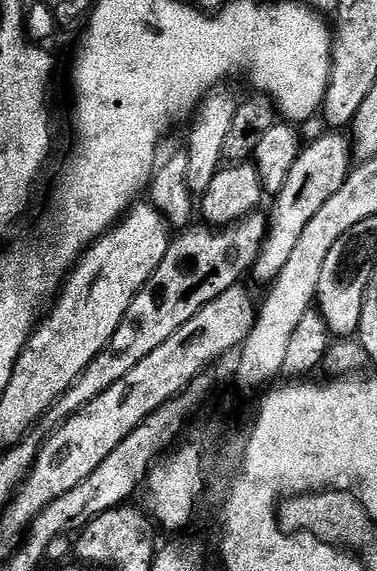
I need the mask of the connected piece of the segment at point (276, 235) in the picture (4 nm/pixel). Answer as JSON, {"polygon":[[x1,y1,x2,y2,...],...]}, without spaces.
{"polygon":[[324,133,317,140,306,142,295,165,291,165,291,173,287,173,287,181,283,181,283,189,272,200,273,212,267,215,269,228,251,272,252,278,257,278,264,285,272,284,279,273,283,273,283,265,287,265,311,217,315,217,315,213,319,213,319,209,323,209,323,205,327,205,327,201,331,201,339,189,343,189,351,170,351,143,341,135,344,134]]}

